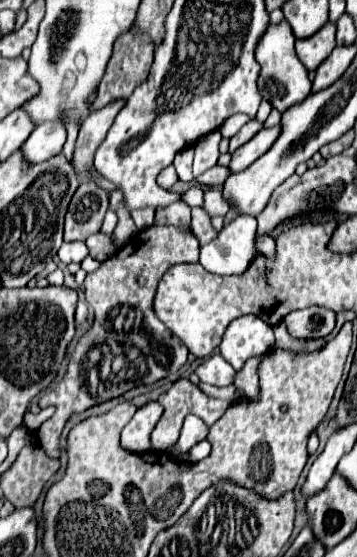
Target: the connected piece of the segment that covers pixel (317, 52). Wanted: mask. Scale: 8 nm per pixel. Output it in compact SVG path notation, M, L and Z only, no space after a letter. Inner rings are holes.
M328 22L314 36L296 40L296 54L308 70L316 70L320 66L320 62L328 58L328 54L336 46L334 36L336 36L336 26L332 22Z

